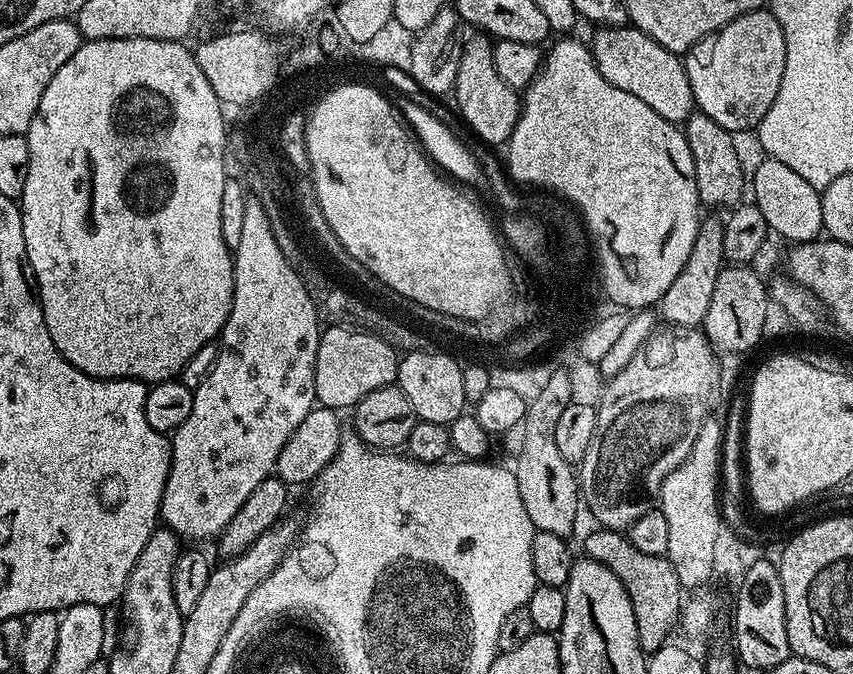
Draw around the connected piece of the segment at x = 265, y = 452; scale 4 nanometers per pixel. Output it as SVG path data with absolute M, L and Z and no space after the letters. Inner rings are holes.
M248 198L243 211L244 225L232 261L234 298L228 321L218 337L216 361L207 378L193 391L192 413L170 436L172 465L160 503L160 520L163 527L185 541L219 537L230 518L238 514L242 502L254 494L258 482L273 475L286 438L298 430L305 412L314 406L312 369L322 324L314 315L312 296L305 289L304 279L282 256L262 202Z

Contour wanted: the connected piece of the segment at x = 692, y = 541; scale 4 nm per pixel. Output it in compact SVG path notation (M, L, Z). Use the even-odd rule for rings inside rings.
M709 418L698 430L694 446L688 457L670 475L660 487L658 507L666 514L670 525L670 546L667 558L678 574L681 589L700 590L704 583L714 576L714 542L722 527L720 510L720 442L722 424L719 419Z

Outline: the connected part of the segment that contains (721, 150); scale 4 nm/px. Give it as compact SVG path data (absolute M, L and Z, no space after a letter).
M696 110L682 124L682 139L688 144L688 154L694 158L694 178L698 186L698 198L701 205L708 210L720 210L716 208L731 209L733 206L741 203L744 190L746 192L746 177L738 164L737 153L733 147L732 133L727 132L714 118L710 118L706 113Z

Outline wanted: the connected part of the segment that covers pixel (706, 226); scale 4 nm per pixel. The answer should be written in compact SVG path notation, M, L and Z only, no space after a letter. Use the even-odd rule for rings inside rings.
M712 214L709 218L701 219L700 229L694 238L694 246L690 250L690 258L686 258L686 266L670 282L670 290L661 298L658 311L668 319L669 325L677 328L694 328L703 325L706 310L710 310L710 297L714 294L714 282L718 280L720 269L725 267L726 261L722 250L724 237L724 220L719 215Z

